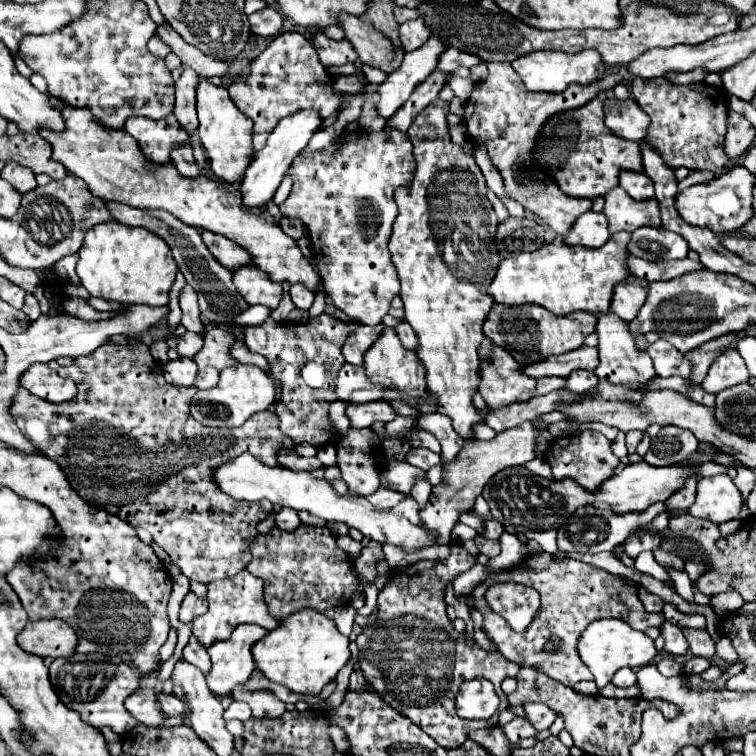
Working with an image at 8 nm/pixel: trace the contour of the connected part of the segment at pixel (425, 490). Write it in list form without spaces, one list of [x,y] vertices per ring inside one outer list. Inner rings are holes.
[[[419,479],[419,481],[413,485],[413,491],[411,491],[411,495],[413,495],[413,497],[415,497],[415,501],[417,501],[417,503],[423,507],[423,505],[429,501],[431,489],[433,489],[433,487],[431,487],[427,481],[421,481],[421,479]]]

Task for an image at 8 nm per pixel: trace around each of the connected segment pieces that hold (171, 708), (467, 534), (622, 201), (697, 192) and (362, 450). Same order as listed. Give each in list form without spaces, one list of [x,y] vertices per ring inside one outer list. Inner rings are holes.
[[[161,693],[159,699],[161,699],[165,715],[169,715],[169,717],[181,717],[185,721],[185,707],[183,707],[181,699],[177,699],[175,695],[163,695],[163,693]]]
[[[459,523],[453,529],[453,539],[457,539],[459,543],[463,543],[465,539],[475,539],[475,537],[477,537],[477,531],[471,529],[471,527],[467,527],[467,525],[463,525],[463,523]]]
[[[621,187],[611,189],[605,197],[605,217],[609,221],[609,231],[629,231],[633,233],[639,227],[661,227],[659,207],[655,199],[635,201]]]
[[[733,167],[731,171],[715,177],[709,183],[693,185],[675,195],[675,209],[683,217],[685,223],[707,227],[713,233],[731,233],[743,227],[753,217],[751,207],[751,191],[755,187],[755,177],[745,171],[745,167]]]
[[[349,429],[345,439],[345,447],[337,447],[337,459],[343,481],[349,485],[351,493],[371,495],[379,489],[379,461],[375,461],[375,451],[369,443],[371,431]]]

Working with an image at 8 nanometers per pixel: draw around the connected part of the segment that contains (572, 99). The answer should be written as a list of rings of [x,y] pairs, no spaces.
[[[487,63],[489,75],[479,81],[465,105],[463,121],[467,125],[467,135],[481,147],[487,149],[495,169],[501,173],[505,183],[505,197],[519,201],[527,211],[535,213],[545,225],[549,225],[555,233],[563,235],[575,223],[579,215],[591,209],[591,199],[573,199],[565,195],[557,183],[543,171],[537,169],[535,161],[525,159],[525,151],[533,151],[537,139],[541,135],[543,125],[557,113],[577,109],[589,103],[599,91],[613,89],[623,79],[629,79],[625,67],[617,73],[607,73],[597,83],[589,85],[569,85],[563,93],[533,93],[525,89],[511,63]]]

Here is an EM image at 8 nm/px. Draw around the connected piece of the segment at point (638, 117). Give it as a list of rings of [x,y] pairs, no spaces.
[[[607,99],[605,101],[605,125],[623,139],[629,141],[641,141],[647,135],[649,117],[647,113],[637,105],[635,99]]]

